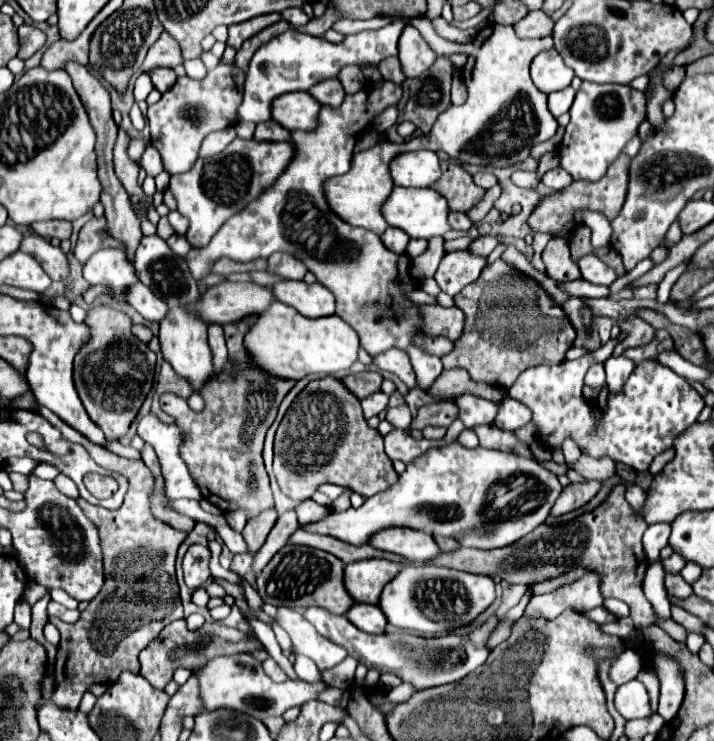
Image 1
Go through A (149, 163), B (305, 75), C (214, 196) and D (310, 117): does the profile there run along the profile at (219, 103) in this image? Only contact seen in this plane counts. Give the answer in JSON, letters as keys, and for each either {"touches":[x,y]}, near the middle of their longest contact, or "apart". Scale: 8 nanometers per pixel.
{"A":{"touches":[159,155]},"B":{"touches":[242,97]},"C":{"touches":[187,170]},"D":"apart"}

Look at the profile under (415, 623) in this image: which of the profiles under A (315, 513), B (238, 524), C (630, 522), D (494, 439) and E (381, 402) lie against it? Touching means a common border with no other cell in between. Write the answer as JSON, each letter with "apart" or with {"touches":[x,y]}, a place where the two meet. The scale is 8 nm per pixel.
{"A":"apart","B":"apart","C":{"touches":[460,569]},"D":"apart","E":"apart"}

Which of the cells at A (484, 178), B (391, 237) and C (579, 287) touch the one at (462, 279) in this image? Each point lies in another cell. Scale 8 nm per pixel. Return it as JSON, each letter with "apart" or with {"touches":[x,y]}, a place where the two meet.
{"A":"apart","B":"apart","C":"apart"}

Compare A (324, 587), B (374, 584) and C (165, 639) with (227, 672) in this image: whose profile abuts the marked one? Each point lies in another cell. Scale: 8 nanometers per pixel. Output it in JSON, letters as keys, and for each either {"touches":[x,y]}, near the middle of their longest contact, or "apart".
{"A":"apart","B":"apart","C":{"touches":[220,655]}}

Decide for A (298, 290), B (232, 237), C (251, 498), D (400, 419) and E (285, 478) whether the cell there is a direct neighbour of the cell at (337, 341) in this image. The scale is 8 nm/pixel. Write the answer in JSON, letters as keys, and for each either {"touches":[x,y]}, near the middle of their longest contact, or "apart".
{"A":{"touches":[301,313]},"B":{"touches":[349,325]},"C":{"touches":[263,368]},"D":"apart","E":{"touches":[326,374]}}

